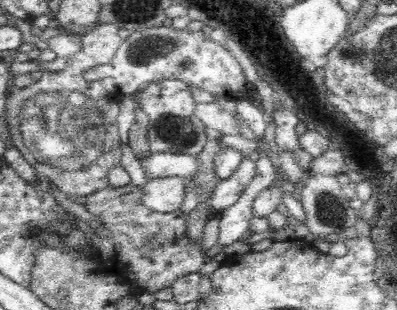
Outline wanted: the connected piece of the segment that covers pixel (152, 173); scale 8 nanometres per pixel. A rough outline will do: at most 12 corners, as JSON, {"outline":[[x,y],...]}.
{"outline":[[152,152],[138,157],[147,180],[178,175],[190,183],[195,155]]}

